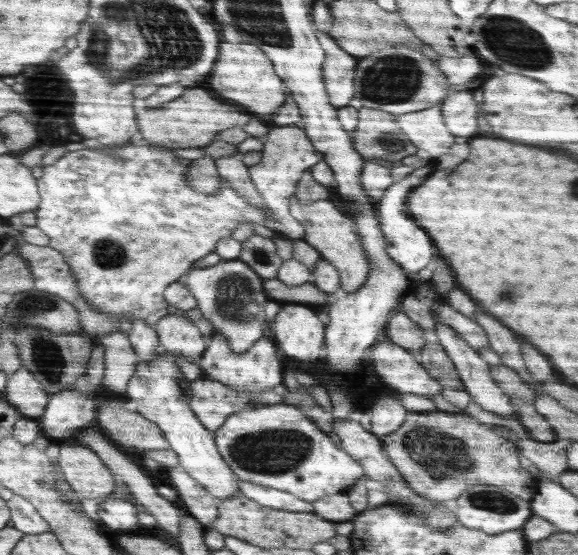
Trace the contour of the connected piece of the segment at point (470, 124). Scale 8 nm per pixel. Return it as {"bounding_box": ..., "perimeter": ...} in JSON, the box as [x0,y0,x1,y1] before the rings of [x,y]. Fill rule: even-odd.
{"bounding_box":[441,91,477,137],"perimeter":[[[457,91],[441,103],[441,113],[451,135],[469,137],[477,133],[477,103],[469,91]]]}

